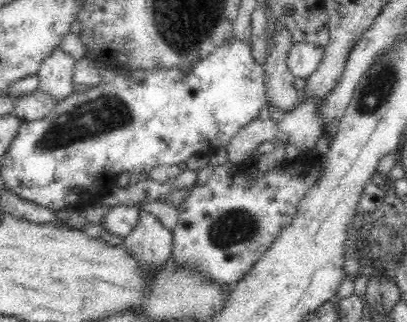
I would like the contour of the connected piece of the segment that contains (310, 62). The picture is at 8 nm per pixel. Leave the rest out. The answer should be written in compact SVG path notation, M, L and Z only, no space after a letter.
M298 42L292 46L288 56L288 69L296 81L307 79L323 62L325 48L306 42Z

